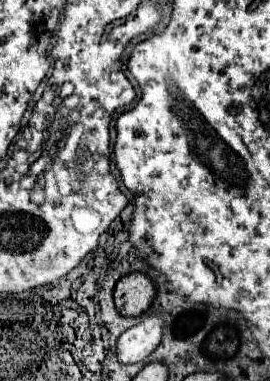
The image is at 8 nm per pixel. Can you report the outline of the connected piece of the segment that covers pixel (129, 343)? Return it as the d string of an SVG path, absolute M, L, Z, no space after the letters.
M157 313L145 315L143 321L127 329L117 339L117 361L121 365L141 363L161 341L161 317Z

